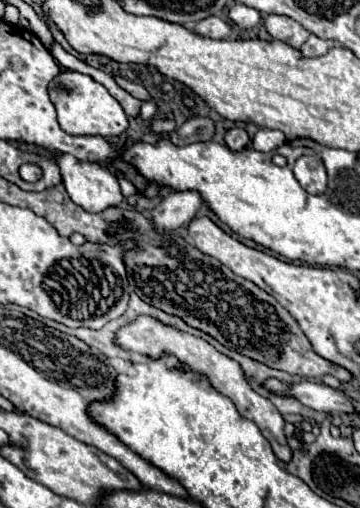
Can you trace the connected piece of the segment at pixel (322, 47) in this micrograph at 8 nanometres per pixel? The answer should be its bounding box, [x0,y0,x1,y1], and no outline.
[299,36,339,58]

